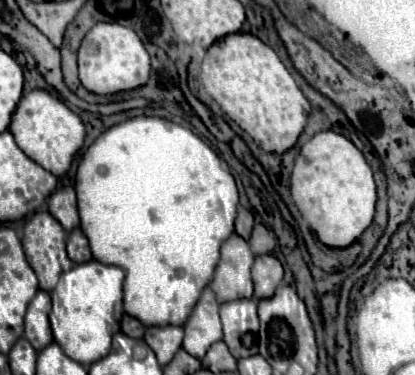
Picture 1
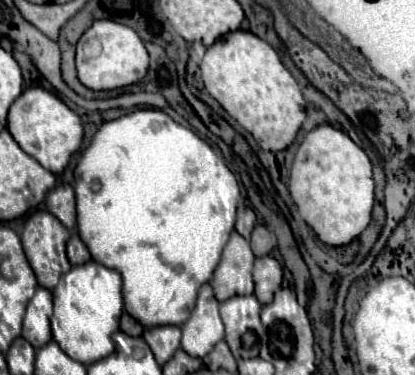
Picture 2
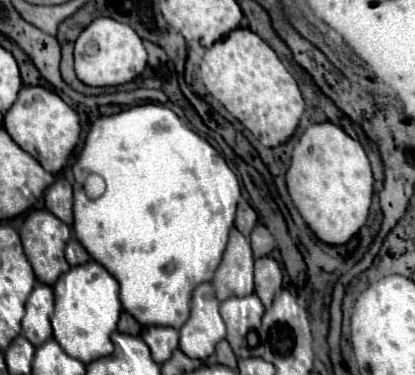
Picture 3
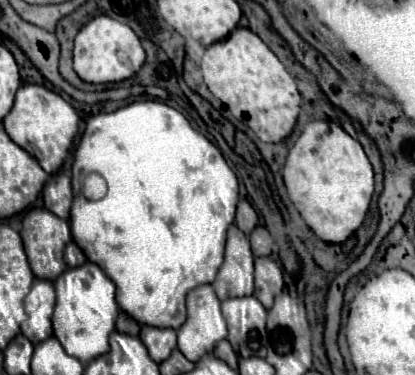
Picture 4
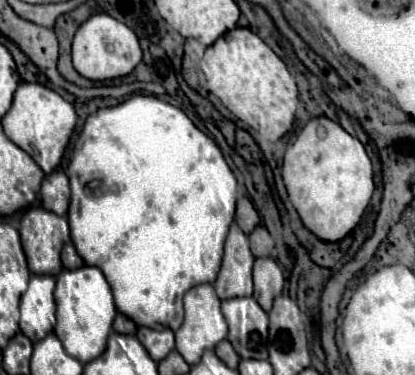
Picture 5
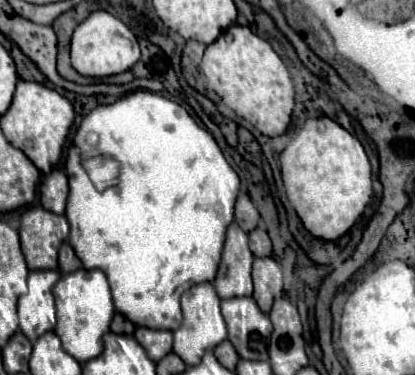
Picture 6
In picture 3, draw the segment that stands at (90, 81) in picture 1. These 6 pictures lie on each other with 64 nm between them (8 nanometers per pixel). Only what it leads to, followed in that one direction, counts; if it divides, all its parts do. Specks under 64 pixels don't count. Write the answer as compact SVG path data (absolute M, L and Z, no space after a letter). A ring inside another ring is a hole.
M96 18L90 26L82 30L74 48L74 66L76 76L94 88L118 86L132 82L146 70L146 50L140 36L122 22L112 18Z

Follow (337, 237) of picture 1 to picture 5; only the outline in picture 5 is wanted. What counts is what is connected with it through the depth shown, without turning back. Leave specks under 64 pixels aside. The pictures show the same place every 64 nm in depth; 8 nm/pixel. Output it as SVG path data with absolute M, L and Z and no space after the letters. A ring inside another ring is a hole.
M312 118L302 132L298 134L296 142L286 150L284 154L284 166L282 166L282 178L288 190L288 198L294 204L296 212L300 214L304 226L316 234L320 240L326 242L338 242L346 238L354 226L360 222L368 202L374 192L373 166L364 146L358 138L350 136L338 122L332 122L330 118Z

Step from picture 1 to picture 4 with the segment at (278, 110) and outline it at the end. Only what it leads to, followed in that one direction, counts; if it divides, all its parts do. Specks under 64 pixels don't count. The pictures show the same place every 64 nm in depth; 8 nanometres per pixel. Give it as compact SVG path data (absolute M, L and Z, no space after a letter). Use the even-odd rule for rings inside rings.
M238 22L236 30L232 30L228 38L218 40L206 50L200 70L208 90L222 104L226 104L226 108L240 122L250 126L262 142L274 144L292 132L300 114L300 92L284 64L254 32L240 26Z

